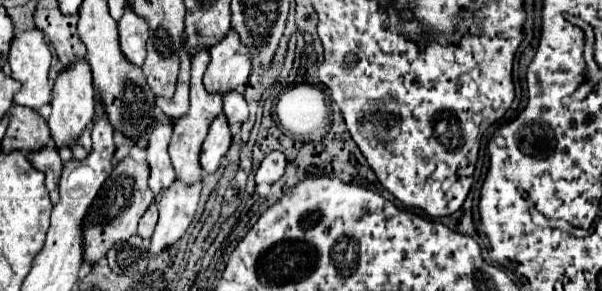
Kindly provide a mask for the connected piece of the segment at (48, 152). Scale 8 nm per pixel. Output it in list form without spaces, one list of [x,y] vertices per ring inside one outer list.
[[[43,147],[41,151],[37,153],[31,153],[27,155],[29,161],[33,163],[35,169],[43,171],[45,173],[45,185],[51,193],[51,203],[55,205],[59,201],[59,191],[57,191],[57,183],[59,183],[59,175],[61,175],[61,159],[59,159],[59,153],[51,147]]]

